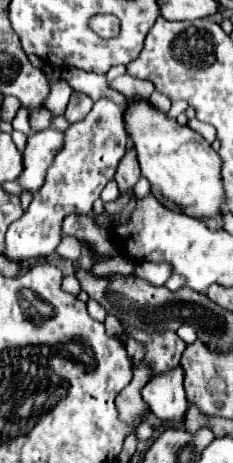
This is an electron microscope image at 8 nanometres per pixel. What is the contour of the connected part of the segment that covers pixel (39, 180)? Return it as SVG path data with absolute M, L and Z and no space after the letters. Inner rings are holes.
M54 127L30 135L28 145L24 149L26 171L22 173L22 179L18 179L22 189L34 193L44 185L46 171L52 165L58 151L62 149L62 143L64 143L64 133Z

